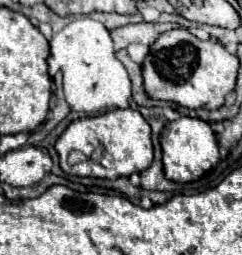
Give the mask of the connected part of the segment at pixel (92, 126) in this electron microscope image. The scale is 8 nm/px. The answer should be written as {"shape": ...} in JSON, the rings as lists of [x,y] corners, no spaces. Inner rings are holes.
{"shape":[[[112,109],[100,115],[90,115],[72,121],[56,141],[60,167],[68,175],[116,179],[140,173],[152,161],[150,125],[138,109]]]}

